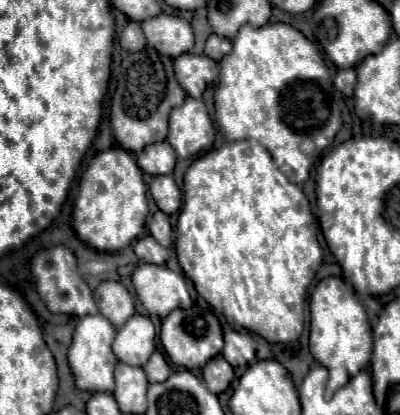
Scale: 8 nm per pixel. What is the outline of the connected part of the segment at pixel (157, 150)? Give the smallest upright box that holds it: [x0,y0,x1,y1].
[137,141,175,175]

